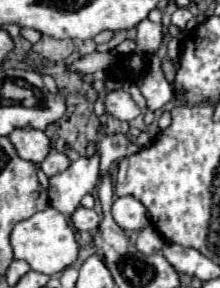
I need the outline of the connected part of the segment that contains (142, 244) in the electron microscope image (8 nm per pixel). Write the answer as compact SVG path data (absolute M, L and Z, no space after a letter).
M147 226L145 230L139 232L139 238L137 238L135 246L137 246L137 250L143 252L143 254L153 254L153 252L161 250L163 242L165 242L165 240L161 238L161 234L159 234L153 226Z

